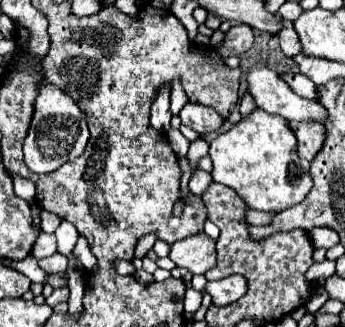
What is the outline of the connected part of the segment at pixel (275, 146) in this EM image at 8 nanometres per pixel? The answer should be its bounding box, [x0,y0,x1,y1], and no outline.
[209,110,313,212]

